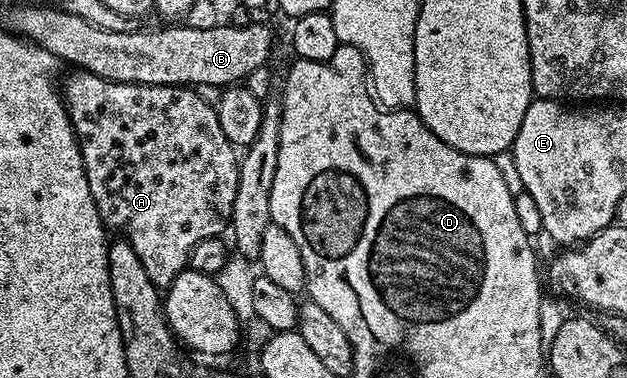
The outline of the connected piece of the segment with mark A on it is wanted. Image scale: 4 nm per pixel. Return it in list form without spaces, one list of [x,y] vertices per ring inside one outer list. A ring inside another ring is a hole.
[[[71,72],[67,78],[67,83],[62,83],[61,97],[63,105],[67,107],[67,114],[71,117],[71,126],[75,129],[75,138],[79,141],[79,147],[81,148],[81,156],[83,157],[83,163],[85,164],[85,176],[89,180],[89,192],[93,192],[93,200],[97,204],[97,212],[99,218],[103,221],[104,227],[108,231],[114,232],[116,235],[121,236],[122,241],[127,242],[133,248],[133,252],[137,252],[137,260],[141,260],[141,264],[145,268],[145,272],[149,276],[149,280],[156,286],[156,288],[166,288],[173,284],[173,280],[177,280],[177,276],[185,269],[188,269],[188,262],[190,260],[191,253],[196,248],[197,244],[206,238],[213,238],[222,235],[224,231],[228,229],[231,213],[233,212],[233,202],[237,200],[237,186],[239,180],[239,164],[241,161],[240,155],[237,153],[236,147],[231,145],[231,142],[226,138],[225,133],[221,130],[221,123],[218,119],[218,112],[214,105],[207,103],[197,94],[194,88],[188,88],[186,86],[146,86],[145,84],[133,84],[132,82],[107,82],[101,76],[96,74],[89,74],[86,72]]]

